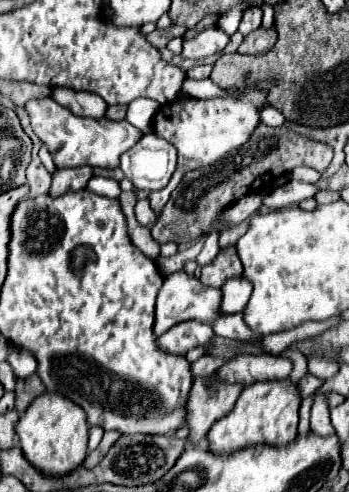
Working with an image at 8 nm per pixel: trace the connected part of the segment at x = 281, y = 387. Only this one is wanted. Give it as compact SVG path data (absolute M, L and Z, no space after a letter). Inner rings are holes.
M287 380L277 382L257 382L251 386L245 386L241 396L237 398L235 408L219 418L209 434L209 452L217 456L233 454L239 448L257 446L257 444L269 444L269 446L289 446L291 440L297 438L297 422L299 422L299 394L293 384Z

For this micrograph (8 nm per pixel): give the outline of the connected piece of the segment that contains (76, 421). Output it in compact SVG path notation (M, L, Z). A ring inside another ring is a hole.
M43 392L31 406L25 410L25 414L19 418L15 432L19 436L19 446L25 454L25 458L39 470L51 476L63 476L71 470L75 470L87 454L87 414L83 414L81 406L75 406L75 402L67 402L61 394Z

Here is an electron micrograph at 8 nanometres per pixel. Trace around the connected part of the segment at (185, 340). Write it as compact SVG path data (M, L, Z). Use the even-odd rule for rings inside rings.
M187 320L181 324L175 324L169 332L157 338L159 350L167 354L185 354L191 348L197 348L211 340L213 328L209 324L203 324L199 320Z

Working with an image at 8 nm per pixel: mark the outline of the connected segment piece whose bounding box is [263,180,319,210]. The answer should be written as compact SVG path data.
M289 180L287 184L275 188L271 194L263 198L263 206L267 208L287 208L293 204L299 204L305 198L313 198L319 188L315 184L299 182L299 180Z

